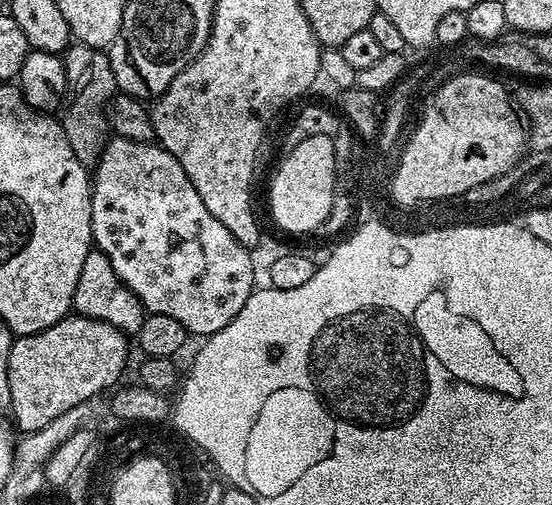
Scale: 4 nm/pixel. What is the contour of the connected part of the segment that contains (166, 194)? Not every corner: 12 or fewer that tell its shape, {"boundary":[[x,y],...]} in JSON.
{"boundary":[[114,136],[94,246],[194,338],[255,288],[250,250],[156,143]]}

